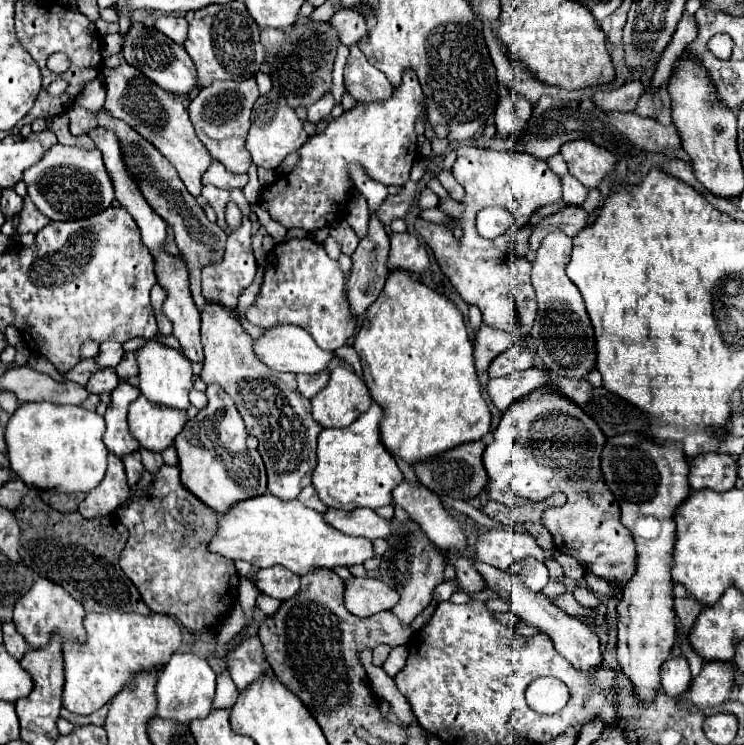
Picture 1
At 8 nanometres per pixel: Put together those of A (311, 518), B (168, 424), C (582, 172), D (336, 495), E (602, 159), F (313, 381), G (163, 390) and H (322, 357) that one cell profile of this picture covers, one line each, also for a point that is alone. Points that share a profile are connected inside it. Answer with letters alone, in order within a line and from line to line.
A
B
C E
D
F
G
H

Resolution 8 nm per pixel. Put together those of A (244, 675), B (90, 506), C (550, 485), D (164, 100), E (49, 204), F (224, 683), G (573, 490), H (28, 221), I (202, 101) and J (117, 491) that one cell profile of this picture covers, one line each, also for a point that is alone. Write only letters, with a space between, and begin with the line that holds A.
A
B J
C G
D
E
F
H
I

